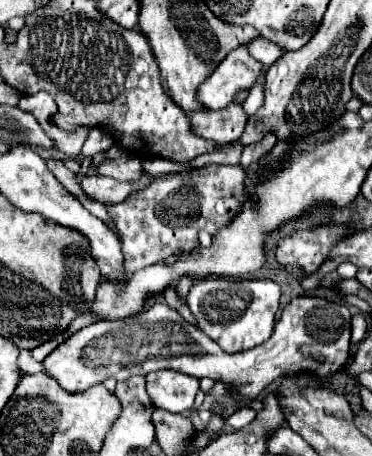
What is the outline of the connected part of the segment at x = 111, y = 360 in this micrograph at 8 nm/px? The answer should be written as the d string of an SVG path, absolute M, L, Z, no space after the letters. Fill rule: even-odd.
M299 296L285 306L265 346L255 346L245 354L225 354L197 326L183 320L179 312L167 304L155 302L135 318L97 322L81 328L55 348L43 364L45 372L69 392L83 392L107 378L125 382L137 374L145 376L155 370L177 370L181 374L197 378L207 376L213 382L223 382L231 388L227 396L239 394L245 398L257 398L281 376L295 376L303 370L311 370L317 376L337 374L337 370L341 370L349 360L349 338L351 312L347 306L317 296ZM319 316L319 326L313 326L311 322Z

